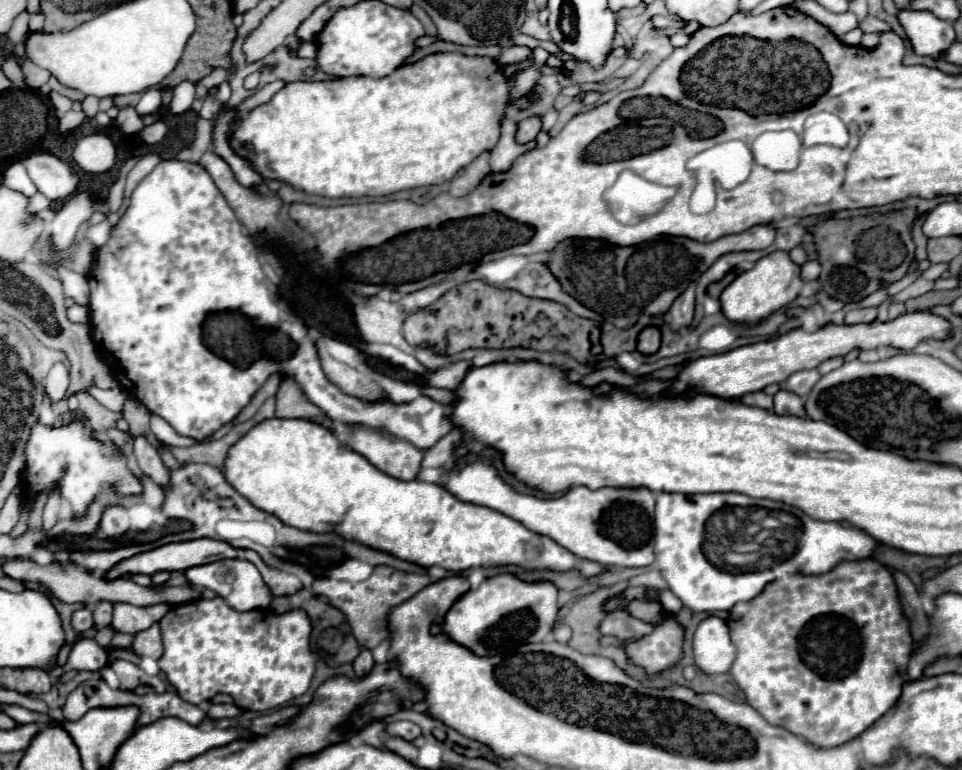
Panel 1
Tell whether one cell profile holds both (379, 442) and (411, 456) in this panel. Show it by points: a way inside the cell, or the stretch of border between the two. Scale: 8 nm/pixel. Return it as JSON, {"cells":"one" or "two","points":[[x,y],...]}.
{"cells":"one","points":[[411,455]]}

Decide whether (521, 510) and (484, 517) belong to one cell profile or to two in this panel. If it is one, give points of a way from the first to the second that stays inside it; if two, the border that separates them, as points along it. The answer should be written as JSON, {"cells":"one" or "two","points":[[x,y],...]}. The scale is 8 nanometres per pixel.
{"cells":"two","points":[[462,501],[499,511],[499,513],[519,521],[529,531],[538,533]]}

